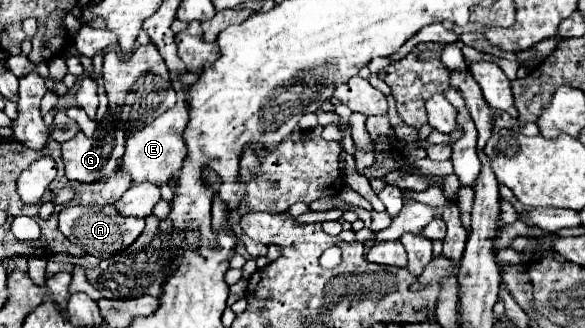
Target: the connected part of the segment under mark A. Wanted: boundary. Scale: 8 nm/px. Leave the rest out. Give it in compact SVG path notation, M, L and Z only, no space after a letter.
M114 205L106 207L64 207L60 211L60 231L88 255L100 255L102 259L128 249L144 229L144 219L122 217Z

